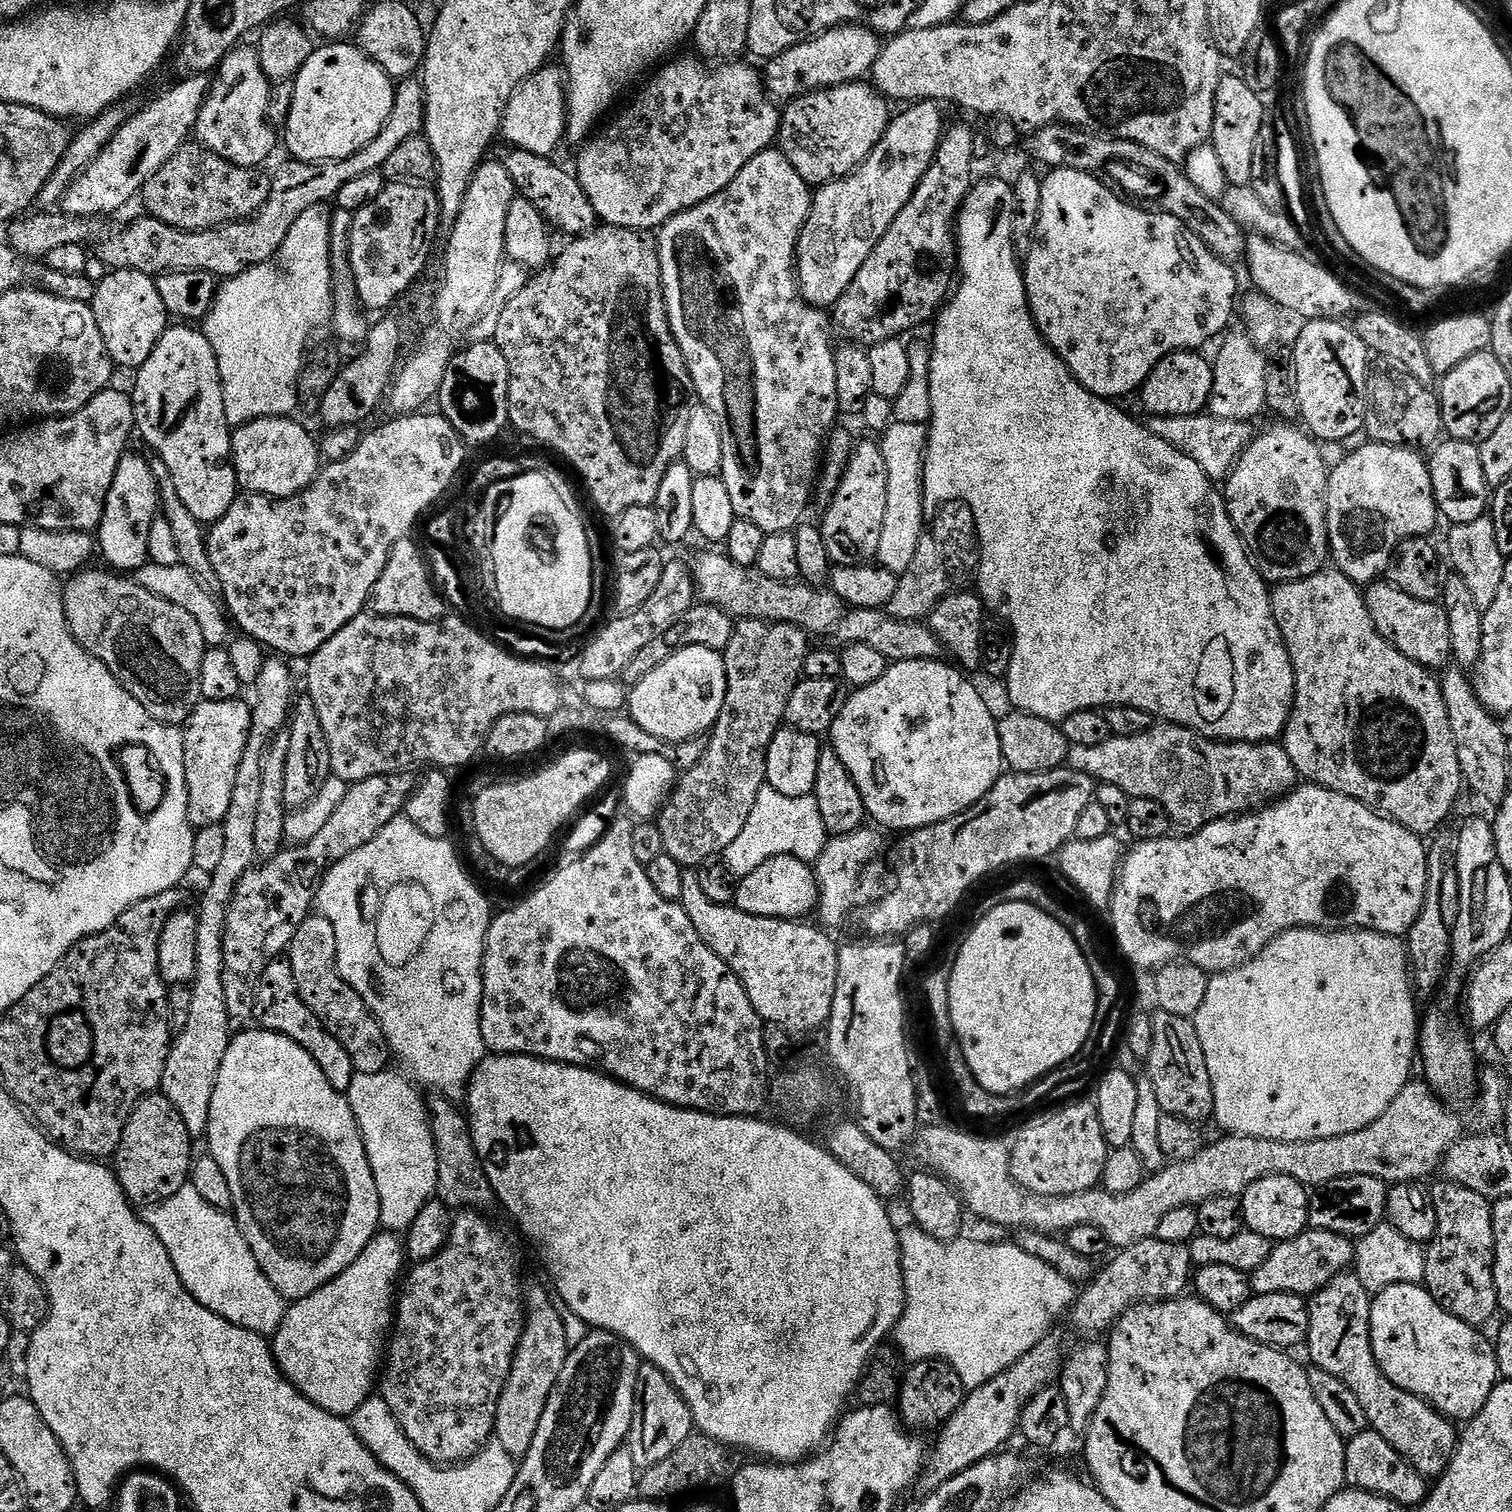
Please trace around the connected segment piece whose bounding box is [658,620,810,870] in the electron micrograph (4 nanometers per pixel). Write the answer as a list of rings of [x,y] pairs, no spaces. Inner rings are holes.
[[[742,620],[733,627],[732,637],[728,639],[728,645],[722,649],[724,658],[724,689],[726,690],[726,702],[722,706],[722,714],[718,714],[718,722],[712,727],[712,731],[707,737],[704,753],[698,762],[698,766],[687,769],[677,779],[671,796],[665,802],[658,815],[658,822],[660,822],[660,844],[664,847],[665,854],[674,863],[681,864],[684,870],[696,870],[699,864],[706,863],[711,856],[719,857],[730,846],[730,842],[734,842],[734,838],[738,838],[738,834],[742,834],[742,830],[746,827],[746,821],[750,818],[750,810],[754,810],[754,802],[758,798],[758,794],[766,787],[766,758],[770,750],[770,742],[774,738],[774,734],[780,731],[785,723],[784,715],[786,714],[787,703],[790,701],[790,696],[794,693],[796,685],[802,679],[804,659],[810,651],[808,640],[810,640],[809,633],[803,632],[801,628],[795,628],[793,624],[771,624],[769,620]]]

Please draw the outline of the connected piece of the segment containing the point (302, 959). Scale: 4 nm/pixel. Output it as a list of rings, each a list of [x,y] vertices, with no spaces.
[[[309,914],[298,926],[286,959],[293,970],[297,994],[317,1016],[318,1022],[342,1044],[350,1056],[353,1070],[364,1078],[376,1078],[390,1061],[390,1049],[380,1023],[364,1004],[364,999],[340,976],[336,966],[334,926],[322,914]]]

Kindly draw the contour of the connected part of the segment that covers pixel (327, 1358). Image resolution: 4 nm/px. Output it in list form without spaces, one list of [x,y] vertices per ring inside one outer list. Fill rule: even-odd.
[[[381,1231],[345,1272],[335,1276],[326,1286],[314,1290],[314,1294],[295,1301],[285,1311],[284,1320],[271,1341],[272,1353],[276,1356],[280,1373],[306,1399],[314,1402],[314,1406],[335,1416],[351,1418],[373,1395],[372,1379],[380,1368],[386,1341],[394,1327],[394,1301],[398,1296],[397,1285],[401,1283],[405,1271],[404,1264],[404,1240],[399,1235]]]

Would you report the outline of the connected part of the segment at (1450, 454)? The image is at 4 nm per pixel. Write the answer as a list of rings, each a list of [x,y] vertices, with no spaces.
[[[1448,438],[1437,443],[1434,451],[1436,453],[1428,460],[1428,469],[1439,515],[1443,519],[1445,516],[1449,525],[1474,522],[1485,516],[1490,508],[1490,489],[1486,482],[1486,474],[1482,474],[1479,447],[1470,442]]]

